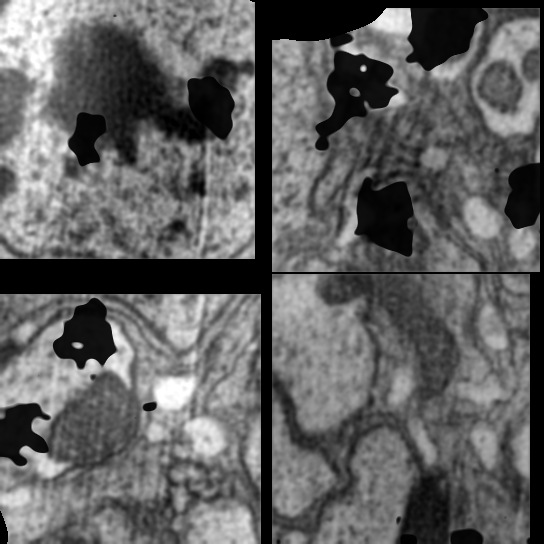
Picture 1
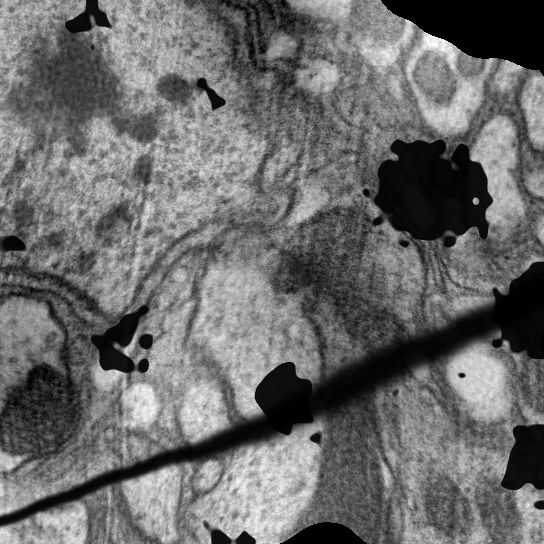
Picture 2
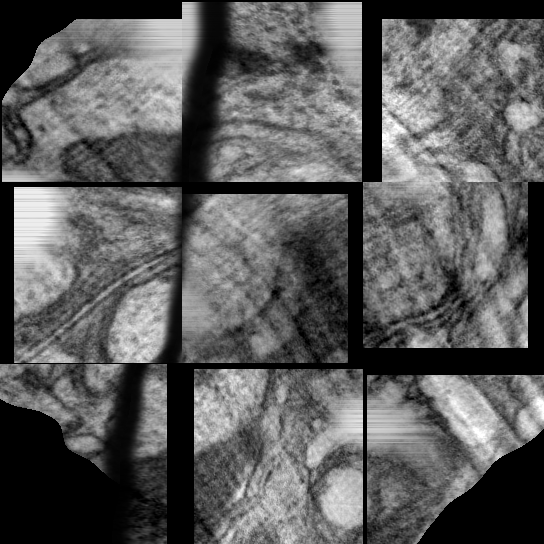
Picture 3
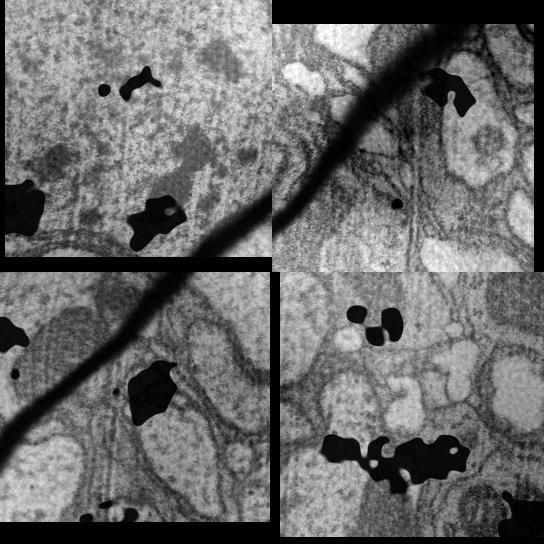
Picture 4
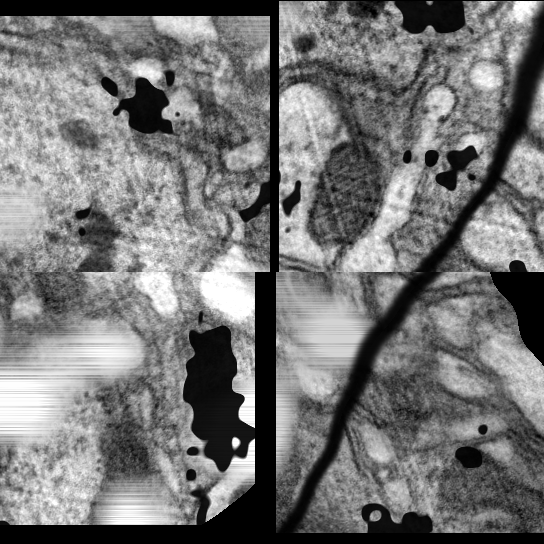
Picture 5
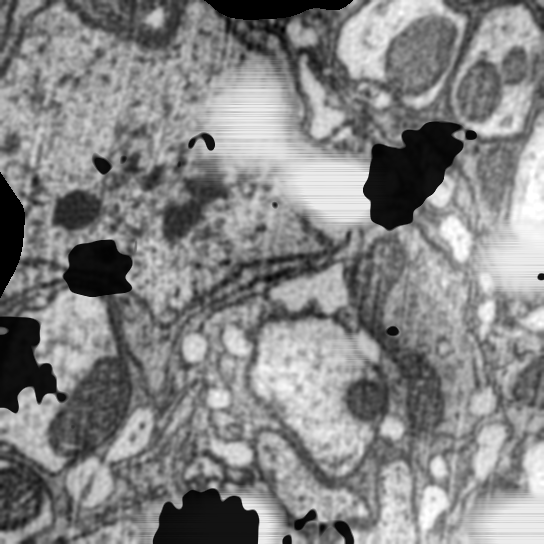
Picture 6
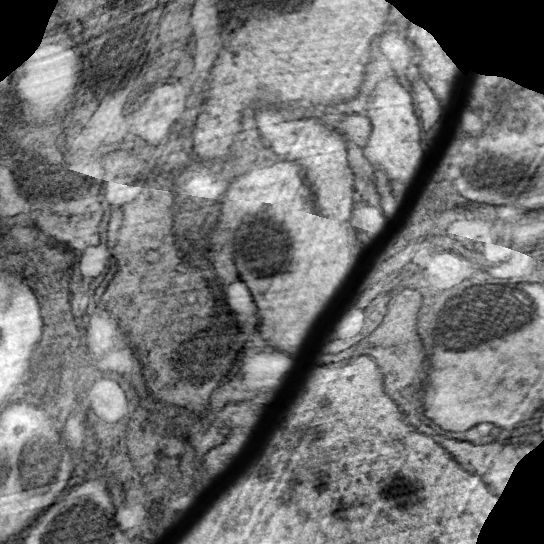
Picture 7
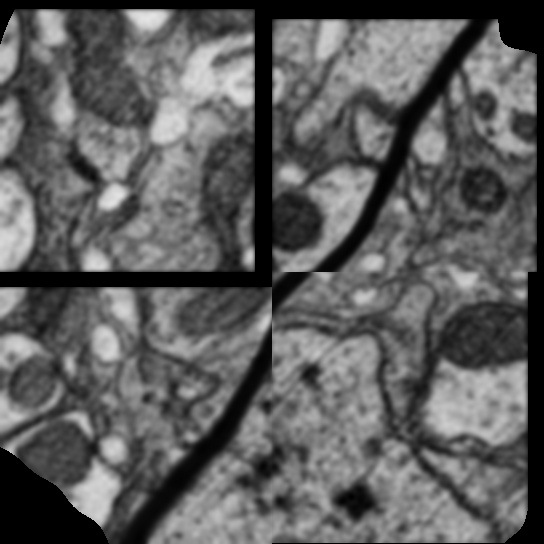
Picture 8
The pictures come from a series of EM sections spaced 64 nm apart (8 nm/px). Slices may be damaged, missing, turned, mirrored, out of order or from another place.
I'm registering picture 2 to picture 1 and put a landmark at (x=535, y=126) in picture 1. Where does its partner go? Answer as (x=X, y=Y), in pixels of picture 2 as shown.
(x=469, y=124)

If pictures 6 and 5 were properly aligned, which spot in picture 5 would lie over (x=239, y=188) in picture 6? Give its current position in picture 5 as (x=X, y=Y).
(x=131, y=221)

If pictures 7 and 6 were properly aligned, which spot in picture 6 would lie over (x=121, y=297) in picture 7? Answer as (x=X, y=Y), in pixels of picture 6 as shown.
(x=455, y=294)

